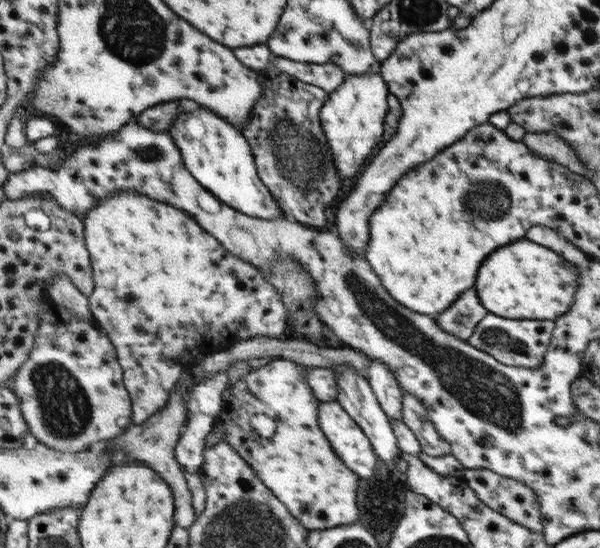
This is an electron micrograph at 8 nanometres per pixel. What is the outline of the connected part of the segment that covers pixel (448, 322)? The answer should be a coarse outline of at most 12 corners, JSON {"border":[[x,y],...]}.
{"border":[[468,289],[444,317],[446,333],[467,339],[488,311],[476,289]]}

